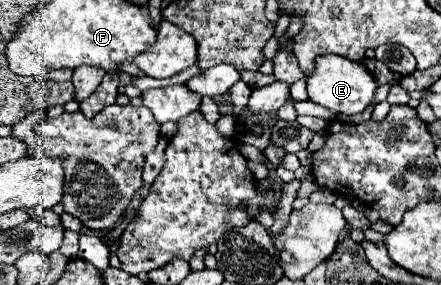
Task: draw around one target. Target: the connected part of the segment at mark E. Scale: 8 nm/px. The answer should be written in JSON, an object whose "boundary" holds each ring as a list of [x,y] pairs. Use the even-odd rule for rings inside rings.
{"boundary":[[[337,54],[317,58],[317,72],[307,78],[309,100],[329,108],[335,114],[363,112],[365,108],[369,108],[373,104],[375,90],[377,90],[377,80],[375,80],[373,72],[369,72],[365,68],[365,64],[345,60],[343,56],[337,56]]]}

